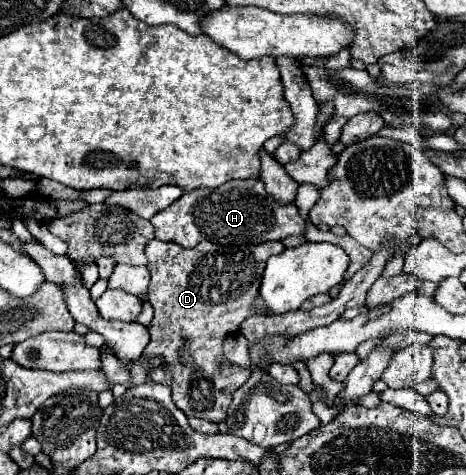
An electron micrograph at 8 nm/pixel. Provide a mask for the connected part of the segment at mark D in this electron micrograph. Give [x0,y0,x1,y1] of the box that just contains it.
[144,239,286,421]

